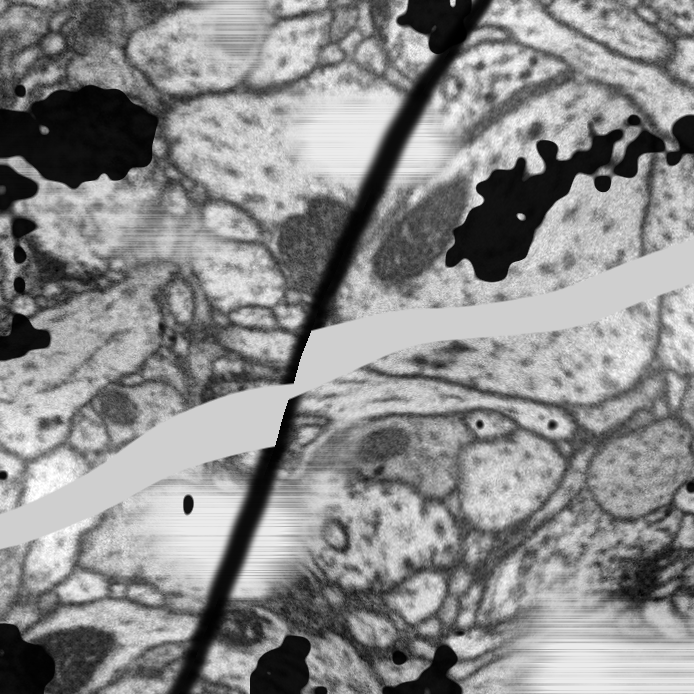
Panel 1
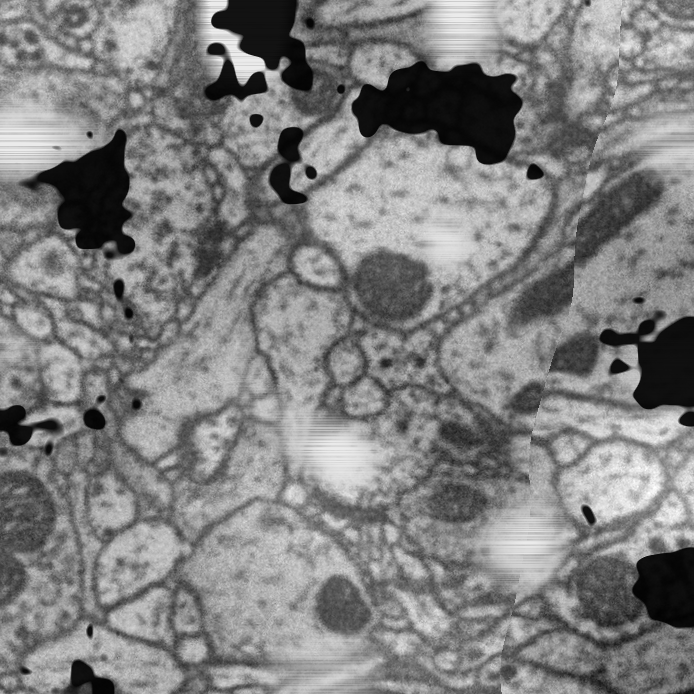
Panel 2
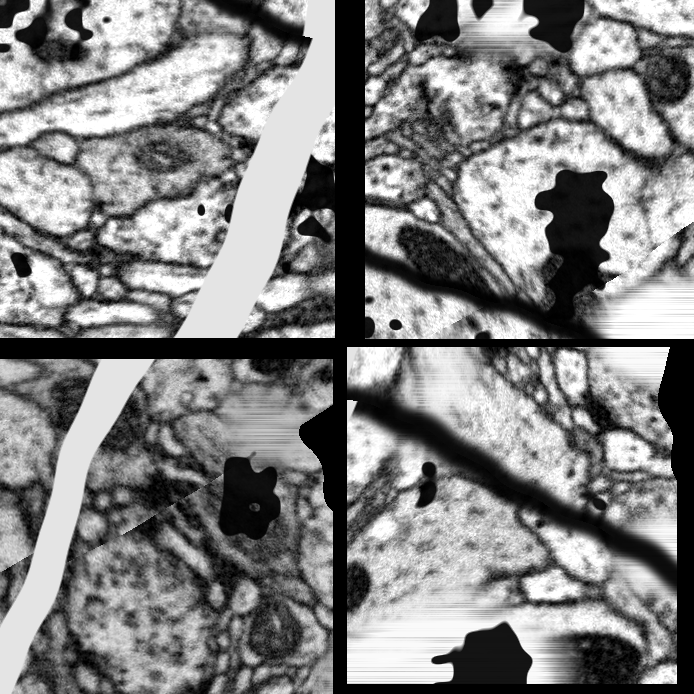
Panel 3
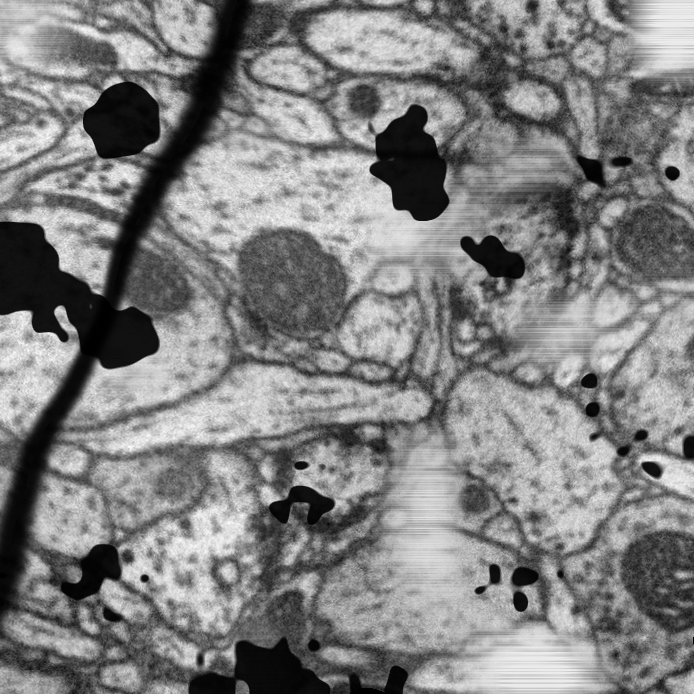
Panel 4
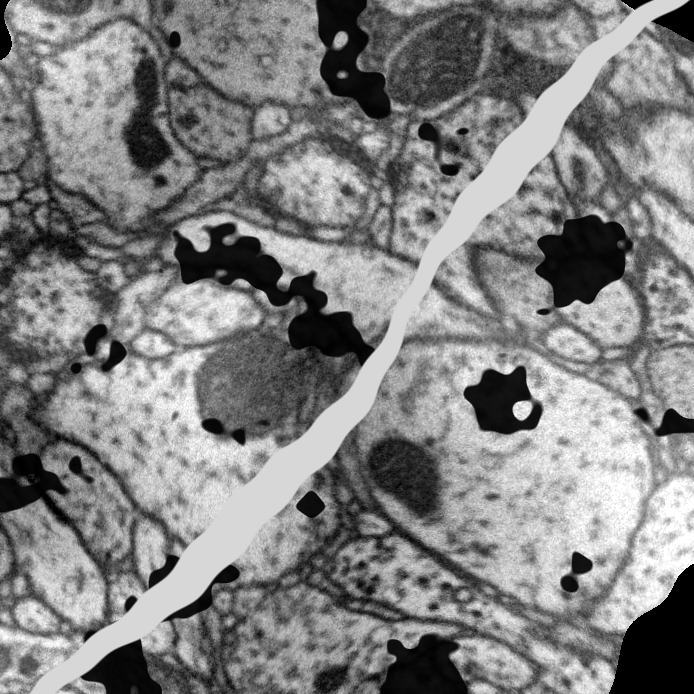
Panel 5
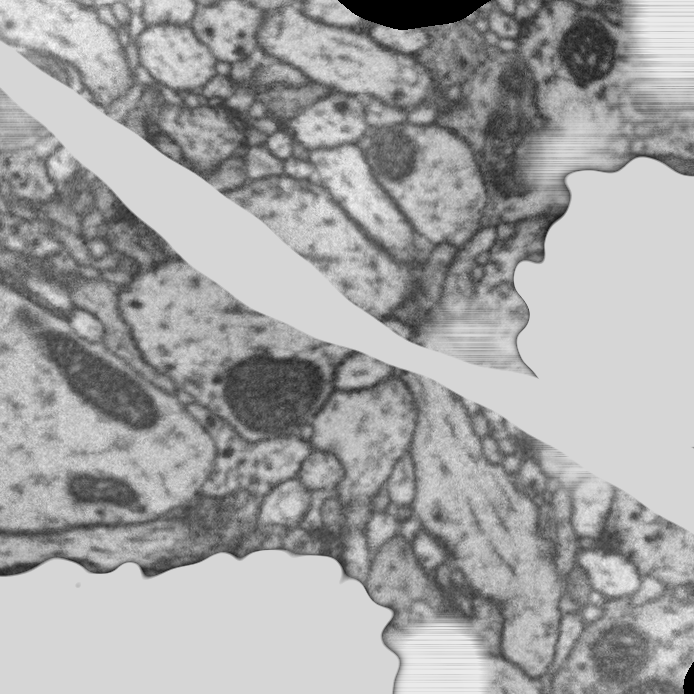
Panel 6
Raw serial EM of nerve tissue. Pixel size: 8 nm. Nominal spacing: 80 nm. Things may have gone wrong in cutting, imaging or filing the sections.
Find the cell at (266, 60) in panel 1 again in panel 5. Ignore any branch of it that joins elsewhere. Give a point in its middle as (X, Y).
(153, 561)

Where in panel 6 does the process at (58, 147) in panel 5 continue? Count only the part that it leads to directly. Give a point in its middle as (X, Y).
(491, 531)

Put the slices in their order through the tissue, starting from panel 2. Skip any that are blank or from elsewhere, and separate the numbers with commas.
2, 6, 3, 1, 4, 5

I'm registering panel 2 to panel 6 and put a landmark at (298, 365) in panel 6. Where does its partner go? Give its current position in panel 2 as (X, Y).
(368, 259)

